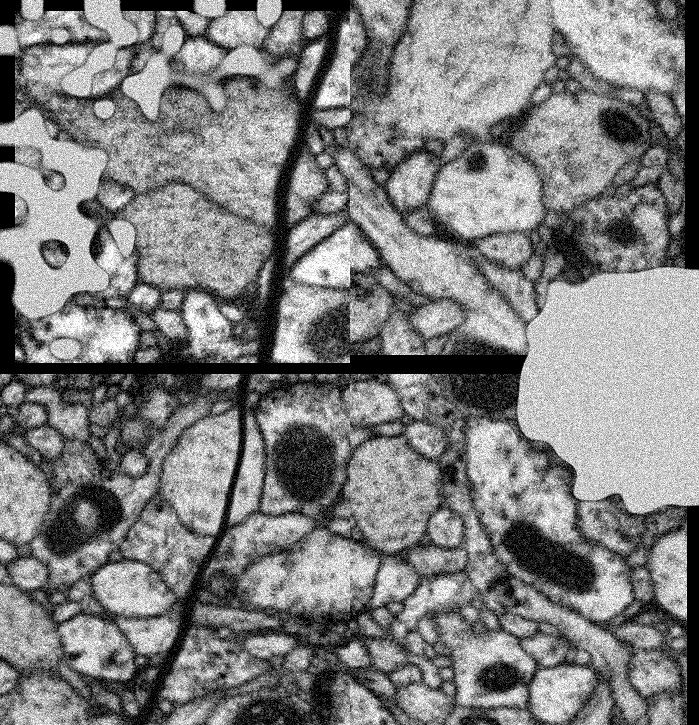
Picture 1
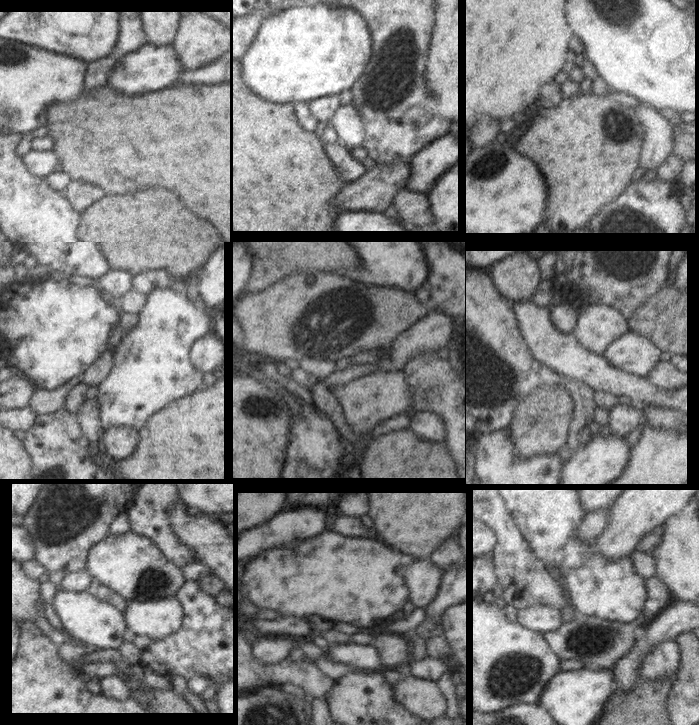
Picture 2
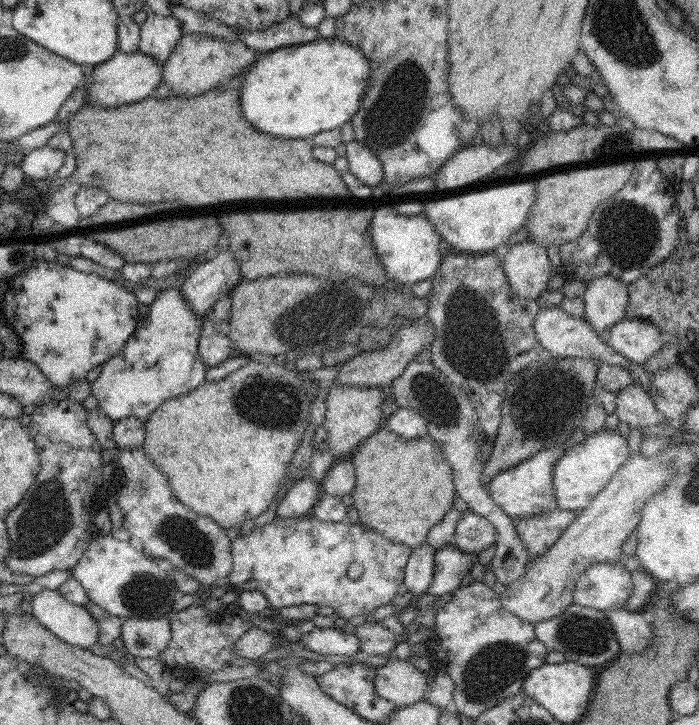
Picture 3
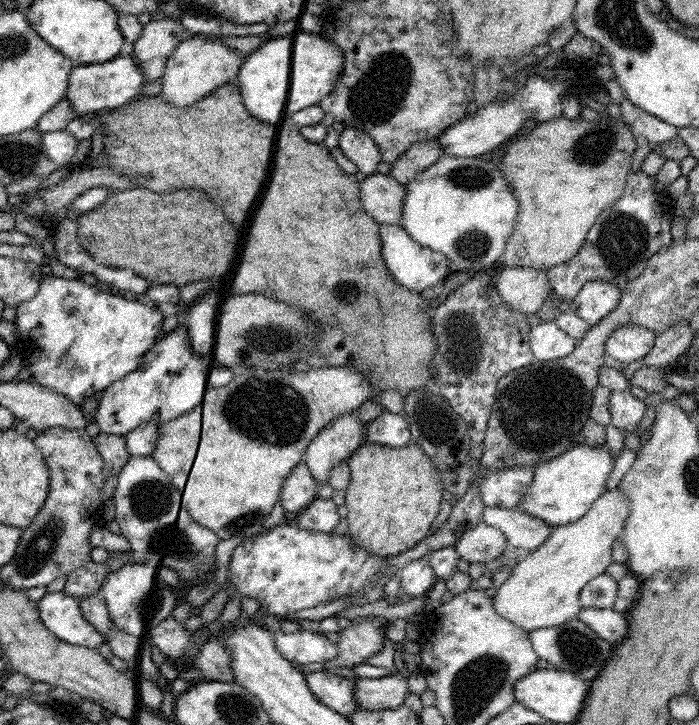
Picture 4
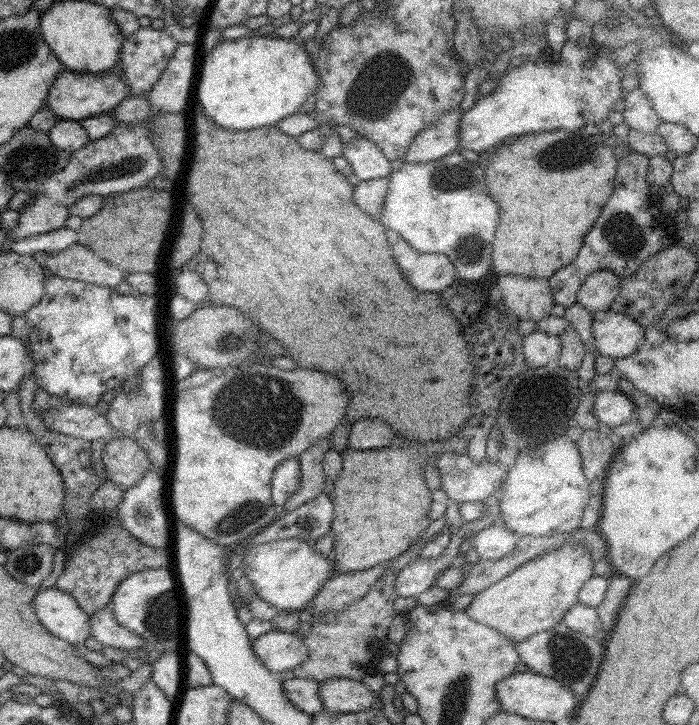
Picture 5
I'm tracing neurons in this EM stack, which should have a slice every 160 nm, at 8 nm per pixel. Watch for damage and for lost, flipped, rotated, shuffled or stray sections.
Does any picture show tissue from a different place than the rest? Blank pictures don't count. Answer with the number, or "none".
none

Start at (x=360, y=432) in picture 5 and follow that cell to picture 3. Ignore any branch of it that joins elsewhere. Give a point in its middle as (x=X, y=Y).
(x=408, y=424)

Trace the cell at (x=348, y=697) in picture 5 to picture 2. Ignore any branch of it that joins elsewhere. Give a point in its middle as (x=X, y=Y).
(x=424, y=698)

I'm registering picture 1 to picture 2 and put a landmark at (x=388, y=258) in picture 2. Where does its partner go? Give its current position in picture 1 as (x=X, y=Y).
(x=363, y=253)

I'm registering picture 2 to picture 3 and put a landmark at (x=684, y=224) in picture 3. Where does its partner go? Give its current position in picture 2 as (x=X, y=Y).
(x=681, y=227)

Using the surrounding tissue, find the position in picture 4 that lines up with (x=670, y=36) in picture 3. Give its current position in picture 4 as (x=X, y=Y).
(x=665, y=24)

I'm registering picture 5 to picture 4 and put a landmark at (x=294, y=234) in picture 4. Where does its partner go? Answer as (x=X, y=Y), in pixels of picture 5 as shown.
(x=293, y=237)

